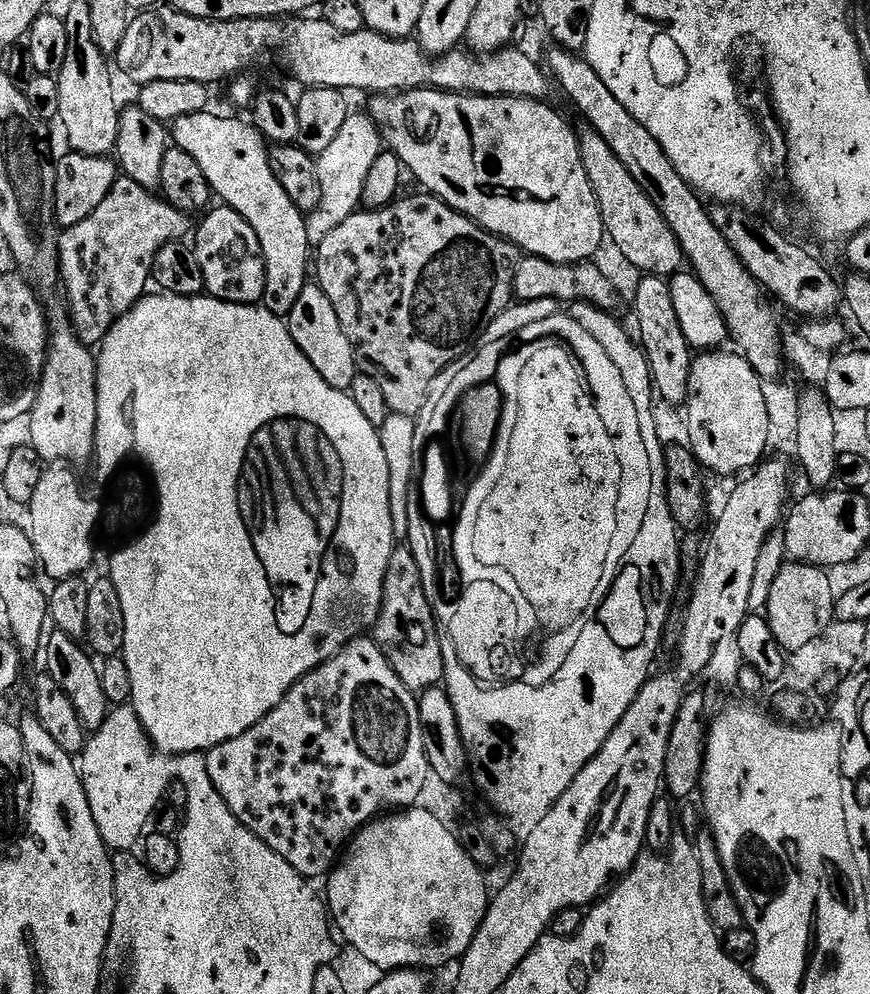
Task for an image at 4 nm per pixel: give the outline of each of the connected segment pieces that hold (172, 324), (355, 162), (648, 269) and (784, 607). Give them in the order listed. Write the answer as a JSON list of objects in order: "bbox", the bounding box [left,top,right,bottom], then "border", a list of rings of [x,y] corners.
[{"bbox":[85,294,398,756],"border":[[[145,294],[140,301],[128,311],[115,326],[113,326],[106,338],[99,345],[96,356],[96,405],[98,406],[98,418],[96,419],[96,451],[94,453],[94,465],[96,464],[96,480],[93,495],[104,500],[100,504],[85,504],[88,512],[87,531],[93,538],[100,538],[105,532],[110,534],[110,542],[117,546],[116,553],[112,556],[112,565],[106,570],[111,577],[114,586],[117,587],[119,601],[122,604],[122,618],[125,619],[125,644],[122,657],[126,664],[126,670],[130,676],[130,690],[132,699],[130,707],[138,714],[146,734],[151,738],[157,752],[171,754],[173,756],[186,756],[189,752],[207,753],[209,748],[218,746],[230,738],[238,738],[250,726],[254,726],[263,716],[270,714],[282,698],[291,690],[298,681],[310,670],[314,670],[320,664],[324,664],[334,654],[338,654],[351,640],[359,640],[367,630],[375,629],[376,619],[380,616],[380,607],[384,601],[384,579],[386,568],[390,566],[390,554],[398,546],[394,534],[394,518],[390,514],[390,466],[386,462],[386,454],[382,450],[380,434],[362,410],[352,401],[351,395],[345,389],[332,388],[318,370],[298,350],[298,342],[290,334],[287,323],[281,317],[275,316],[269,308],[254,304],[231,304],[225,300],[216,300],[213,296],[201,294],[196,296],[173,296],[167,294]]]},{"bbox":[307,114,382,246],"border":[[[349,114],[342,130],[326,150],[316,157],[316,169],[318,170],[318,182],[322,186],[322,198],[320,205],[315,210],[307,213],[308,243],[318,246],[334,226],[346,222],[361,207],[362,186],[374,166],[375,160],[380,157],[382,151],[382,137],[380,129],[367,114]]]},{"bbox":[577,124,685,278],"border":[[[582,124],[577,127],[577,140],[591,189],[599,202],[605,235],[610,242],[614,242],[613,247],[627,257],[637,271],[645,275],[668,278],[681,271],[685,263],[681,244],[662,214],[658,213],[658,208],[638,186],[638,182],[634,181],[626,166],[619,162],[610,146],[606,145],[605,139],[591,125]]]},{"bbox":[766,563,836,653],"border":[[[784,563],[782,570],[778,570],[778,578],[774,578],[773,588],[770,589],[766,619],[770,630],[774,630],[774,638],[785,653],[802,650],[834,623],[836,601],[825,569],[815,568],[813,564]]]}]

